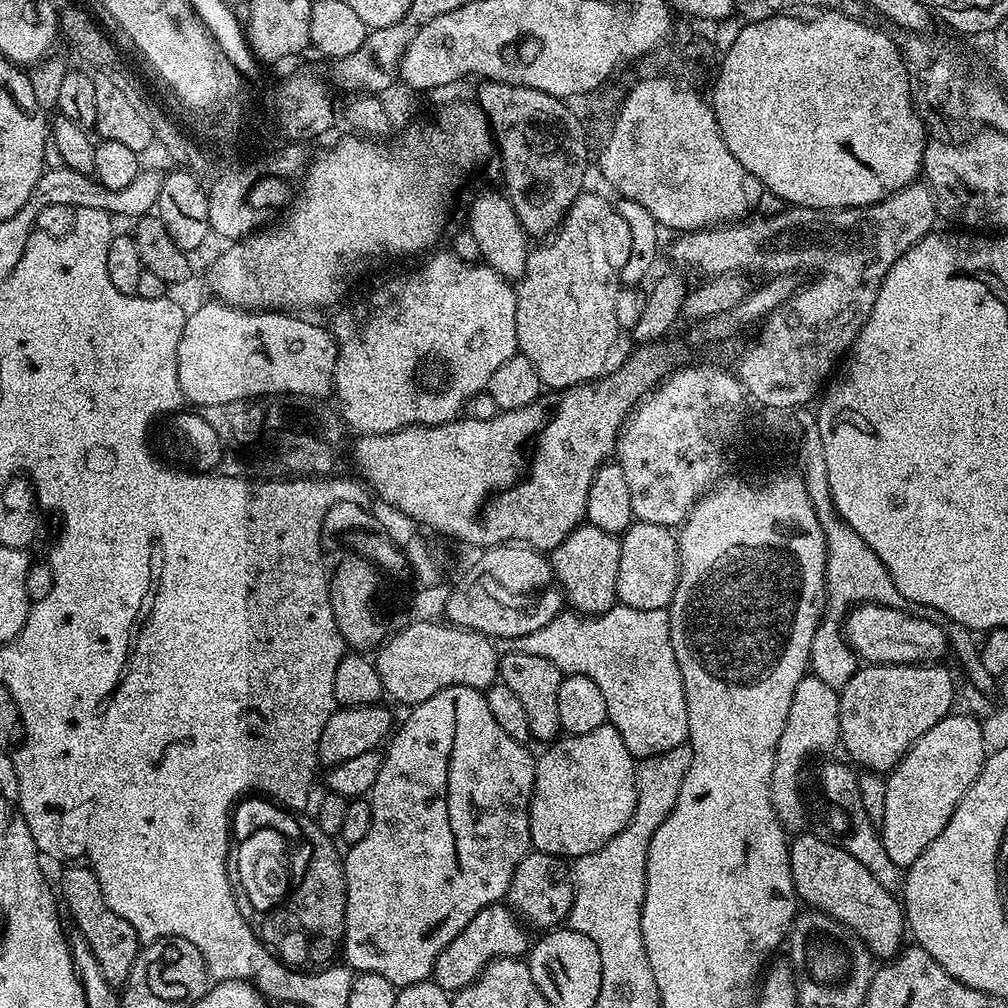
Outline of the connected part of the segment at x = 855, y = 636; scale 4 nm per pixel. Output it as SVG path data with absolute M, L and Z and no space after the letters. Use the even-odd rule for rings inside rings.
M857 604L849 611L842 631L849 648L868 664L934 664L950 652L948 634L941 625L881 604Z

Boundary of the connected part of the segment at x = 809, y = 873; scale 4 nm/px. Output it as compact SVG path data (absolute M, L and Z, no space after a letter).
M800 834L791 841L788 849L790 874L794 878L797 897L815 911L825 912L839 924L855 932L877 961L887 962L901 951L906 940L906 921L901 901L893 891L882 886L854 854L850 854L839 843L831 844L820 836Z

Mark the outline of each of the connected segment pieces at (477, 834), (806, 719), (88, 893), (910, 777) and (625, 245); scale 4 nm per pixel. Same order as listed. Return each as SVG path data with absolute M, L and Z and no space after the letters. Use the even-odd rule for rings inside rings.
M450 686L434 694L434 698L426 698L426 702L415 705L409 712L412 713L401 724L399 721L398 727L391 733L386 744L388 753L385 751L380 761L378 782L374 782L370 793L372 802L370 831L367 832L366 838L362 838L362 842L351 845L343 857L346 908L342 956L348 959L345 960L347 967L357 973L382 974L382 978L396 985L397 989L429 979L440 951L450 946L450 942L454 942L454 938L458 938L458 934L462 934L462 930L470 926L474 914L478 914L478 910L486 906L501 903L507 897L508 887L514 878L514 870L518 862L522 862L522 858L528 855L532 848L528 803L532 801L537 762L537 757L531 756L524 749L525 745L521 741L510 738L510 734L506 734L506 730L498 726L494 714L490 714L487 695L481 689L470 686Z
M805 674L794 686L794 698L790 702L790 714L786 718L786 726L782 730L782 738L778 738L774 770L772 771L772 805L780 823L789 833L796 834L801 831L804 824L804 800L800 797L800 771L804 768L808 756L815 752L824 752L827 748L837 747L840 744L840 694L837 689L826 686L822 678Z
M73 863L61 874L58 896L66 912L66 907L68 907L69 914L76 922L77 928L75 929L79 935L84 936L90 950L94 950L94 958L98 958L98 967L102 969L106 982L110 982L114 986L122 986L130 978L130 970L142 947L142 942L138 938L134 926L130 926L130 922L126 922L126 918L118 918L118 914L114 914L114 910L110 910L100 889L98 878L92 873L92 869L83 863Z
M956 715L943 716L937 724L930 726L930 730L926 730L926 734L914 742L912 749L887 777L886 814L878 825L878 831L886 854L890 854L890 859L902 870L907 870L922 854L922 850L926 850L926 846L930 846L930 842L934 842L942 830L946 830L946 822L950 822L958 802L962 802L962 794L974 786L974 778L978 778L984 765L986 749L981 721L972 716Z
M583 192L579 198L572 203L571 210L568 211L561 222L560 227L547 237L543 242L531 249L526 262L526 274L518 282L516 288L516 325L518 326L518 352L519 355L530 358L534 362L534 370L538 370L541 385L548 390L563 390L573 388L579 384L595 382L609 371L608 363L612 360L612 351L616 348L616 339L622 336L622 330L618 326L618 318L614 314L614 301L618 299L621 290L620 271L622 266L626 266L626 258L630 258L630 226L626 226L622 216L618 214L615 205L598 194Z

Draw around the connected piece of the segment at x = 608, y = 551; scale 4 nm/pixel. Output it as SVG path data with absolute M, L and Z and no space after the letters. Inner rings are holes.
M587 522L573 530L550 553L552 573L556 576L565 601L584 616L600 616L616 607L618 564L621 559L620 536L606 530L598 530L598 526Z

